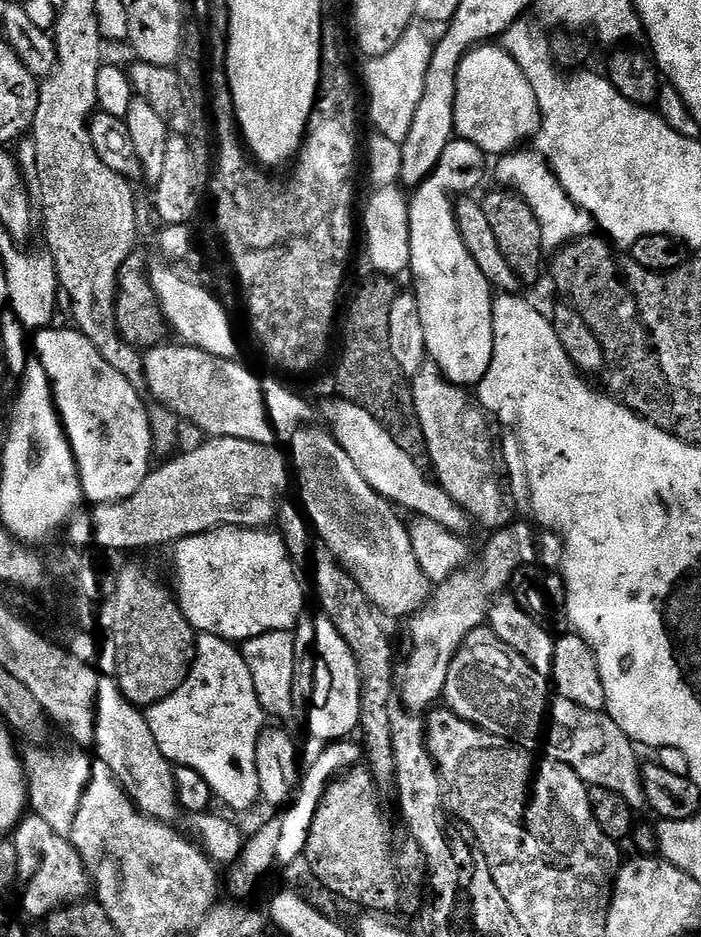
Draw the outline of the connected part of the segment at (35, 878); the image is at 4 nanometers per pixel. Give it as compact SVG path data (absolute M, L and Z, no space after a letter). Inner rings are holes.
M25 815L17 825L14 836L21 851L27 855L30 853L38 857L36 870L31 876L24 894L24 906L30 913L40 916L44 911L47 913L50 909L59 909L62 903L85 897L82 895L92 884L88 867L80 852L56 831L45 816ZM44 893L48 896L45 899Z

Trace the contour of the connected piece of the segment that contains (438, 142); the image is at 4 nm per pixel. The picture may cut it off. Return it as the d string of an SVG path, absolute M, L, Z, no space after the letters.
M432 70L425 82L425 94L417 108L416 117L411 129L403 137L401 150L402 166L400 180L409 180L413 186L419 186L432 175L440 165L446 146L454 139L456 127L456 89L458 76L453 72L437 72Z

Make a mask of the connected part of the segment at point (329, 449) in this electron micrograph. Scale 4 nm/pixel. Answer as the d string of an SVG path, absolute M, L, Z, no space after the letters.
M304 426L296 433L290 443L290 458L294 468L300 471L304 482L304 498L308 506L307 519L315 535L324 539L324 544L333 552L341 565L351 573L368 599L397 618L408 616L411 612L419 613L429 603L434 592L433 581L423 572L411 542L409 525L400 521L400 516L393 502L376 492L362 474L350 454L337 442L331 431L323 432L320 428Z

